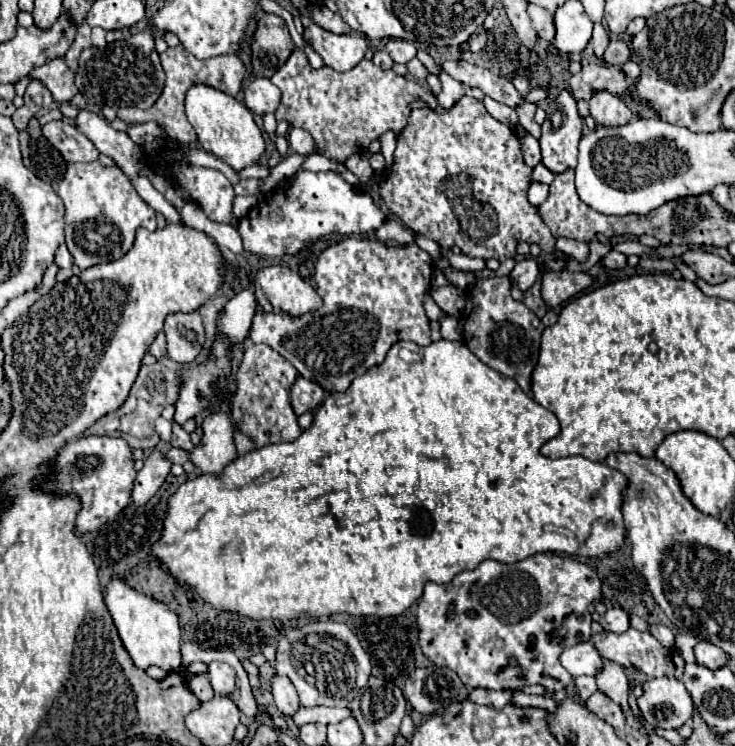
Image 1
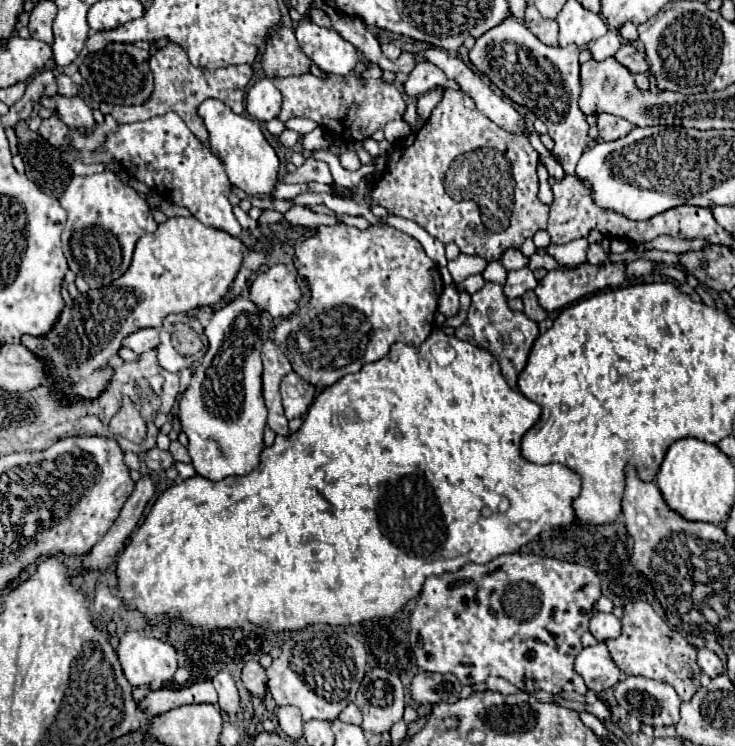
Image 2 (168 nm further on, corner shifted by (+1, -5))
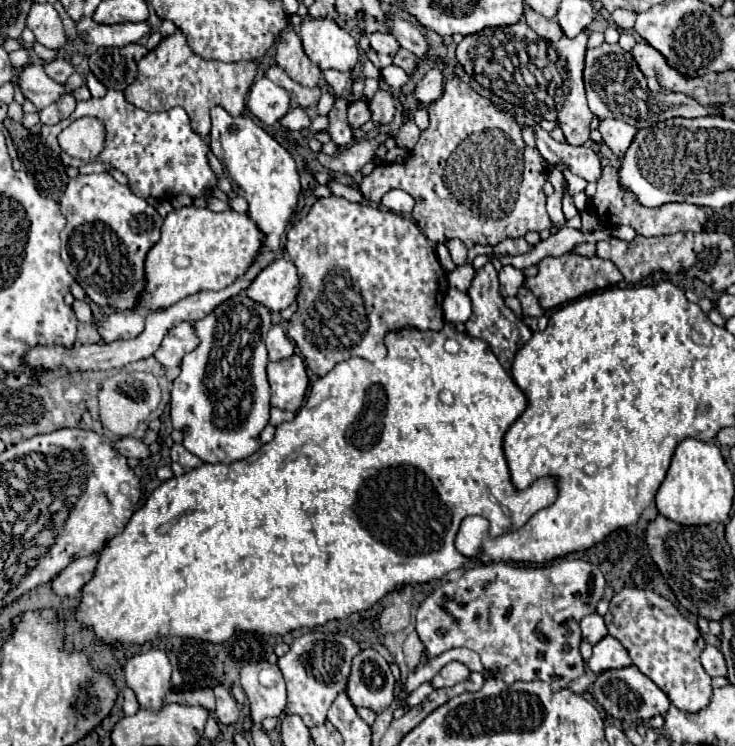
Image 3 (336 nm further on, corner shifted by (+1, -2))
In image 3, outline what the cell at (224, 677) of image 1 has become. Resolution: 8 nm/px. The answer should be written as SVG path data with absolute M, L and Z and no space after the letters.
M216 685L214 695L216 695L216 717L218 717L218 721L222 725L234 725L238 721L238 703L236 703L234 695L224 685Z

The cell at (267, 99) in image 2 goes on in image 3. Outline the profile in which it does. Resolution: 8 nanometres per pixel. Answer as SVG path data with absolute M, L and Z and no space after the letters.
M260 77L248 93L248 109L266 125L280 121L290 107L290 95L268 77Z

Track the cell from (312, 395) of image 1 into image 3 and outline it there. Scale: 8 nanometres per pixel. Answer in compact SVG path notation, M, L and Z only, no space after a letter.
M292 355L278 363L268 363L268 381L272 389L270 405L294 413L304 405L308 375L300 355Z

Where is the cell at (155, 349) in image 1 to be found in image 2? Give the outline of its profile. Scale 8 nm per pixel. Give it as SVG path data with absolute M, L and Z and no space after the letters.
M140 328L140 330L132 332L130 336L126 336L126 338L122 340L122 346L134 350L136 354L142 354L142 352L154 350L156 344L160 344L158 328Z

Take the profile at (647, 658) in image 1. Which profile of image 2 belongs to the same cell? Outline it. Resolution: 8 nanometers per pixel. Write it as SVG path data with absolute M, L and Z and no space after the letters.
M628 602L622 616L622 634L606 642L614 664L628 676L644 676L664 682L676 690L682 700L690 700L700 688L700 666L696 664L696 648L666 620L662 620L648 602Z

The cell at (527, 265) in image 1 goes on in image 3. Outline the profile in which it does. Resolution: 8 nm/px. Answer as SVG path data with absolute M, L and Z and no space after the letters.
M504 265L502 271L500 271L500 291L504 297L510 297L510 295L516 295L518 289L524 285L526 281L526 275L512 267L512 265Z

